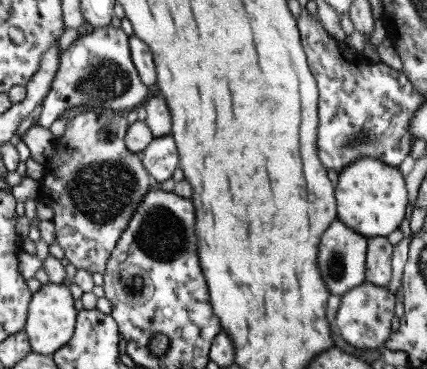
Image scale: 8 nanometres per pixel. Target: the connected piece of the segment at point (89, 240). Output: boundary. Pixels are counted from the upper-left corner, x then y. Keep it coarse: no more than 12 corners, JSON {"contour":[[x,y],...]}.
{"contour":[[123,115],[71,118],[37,198],[102,274],[149,186]]}

